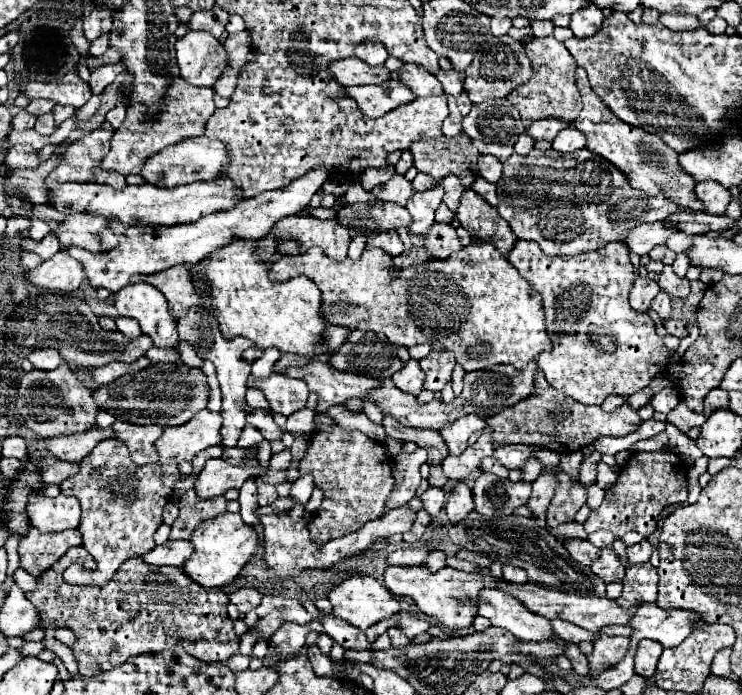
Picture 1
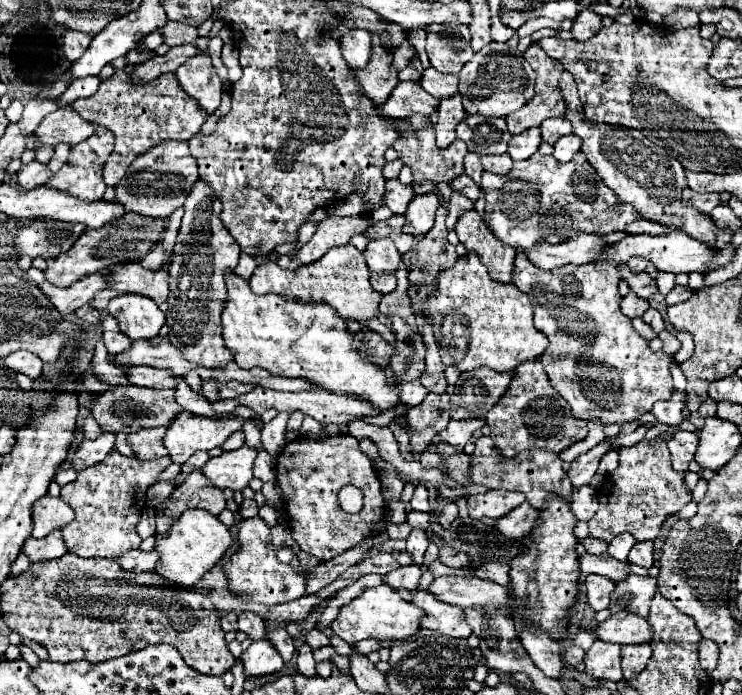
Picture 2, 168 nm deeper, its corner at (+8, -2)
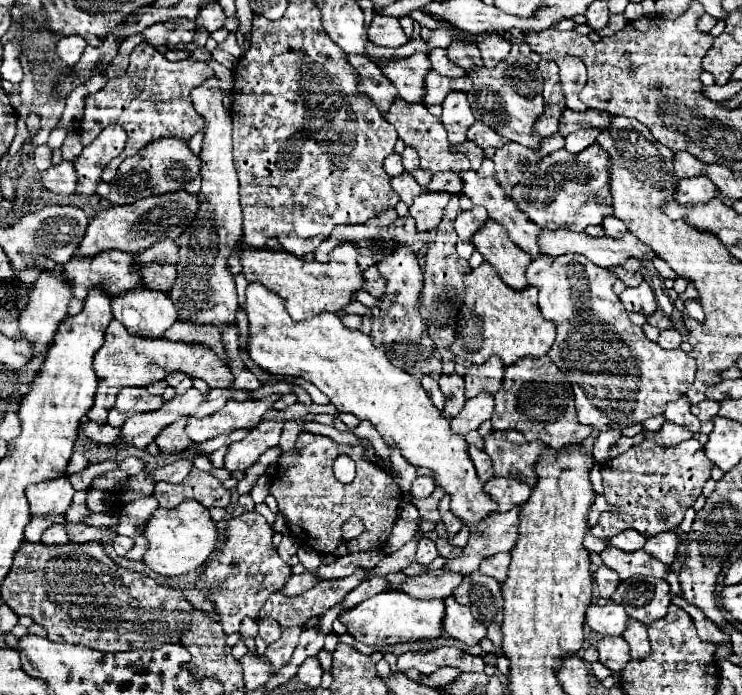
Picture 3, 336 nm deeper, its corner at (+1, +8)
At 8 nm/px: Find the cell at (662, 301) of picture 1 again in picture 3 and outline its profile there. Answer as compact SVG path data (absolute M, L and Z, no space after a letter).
M657 310L657 312L653 312L649 318L647 318L647 322L651 324L651 326L655 326L657 330L669 330L673 324L671 324L671 320L661 312L661 310Z

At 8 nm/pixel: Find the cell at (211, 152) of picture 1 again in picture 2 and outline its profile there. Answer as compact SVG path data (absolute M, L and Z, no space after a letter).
M160 142L158 146L150 148L146 154L140 154L126 172L126 178L116 186L118 202L126 202L130 210L140 212L142 216L150 218L168 218L176 208L184 204L190 188L200 180L198 176L198 162L190 154L188 142Z

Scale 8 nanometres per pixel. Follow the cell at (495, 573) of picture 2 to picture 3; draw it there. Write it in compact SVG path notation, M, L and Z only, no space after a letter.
M503 552L503 554L497 554L497 556L491 556L491 558L485 558L481 562L481 572L495 578L499 584L507 578L507 570L509 570L509 552Z

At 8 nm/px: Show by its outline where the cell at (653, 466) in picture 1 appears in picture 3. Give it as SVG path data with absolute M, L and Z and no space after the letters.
M645 438L641 444L615 456L609 464L601 466L609 510L599 516L597 524L603 528L605 538L613 538L629 528L645 538L675 530L681 524L685 510L699 498L703 484L711 476L711 468L713 462L705 456L703 444L693 438L671 448L661 448L655 440Z

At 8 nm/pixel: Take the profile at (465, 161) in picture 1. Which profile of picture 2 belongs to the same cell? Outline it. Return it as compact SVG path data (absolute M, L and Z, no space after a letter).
M400 121L395 125L400 134L400 138L394 144L398 158L412 170L414 184L424 184L424 182L450 182L454 178L464 174L464 158L468 153L466 143L456 139L448 148L438 148L436 146L436 134L434 130L413 130L407 122Z

